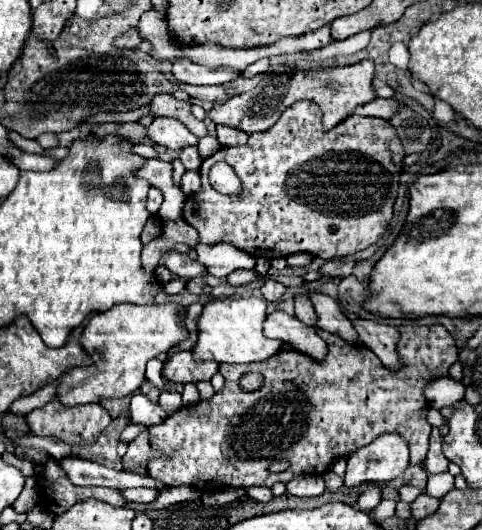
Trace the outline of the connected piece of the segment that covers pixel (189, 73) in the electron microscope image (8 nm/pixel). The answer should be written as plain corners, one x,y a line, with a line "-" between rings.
182,60
182,62
176,62
170,70
174,74
174,78
178,82
184,82
184,84
196,84
196,86
210,86
210,84
224,84
224,82
230,82
230,80
236,80
240,74
238,72
232,72
232,68
224,68
224,70
210,70
206,66
198,66
198,64
192,64
190,60

